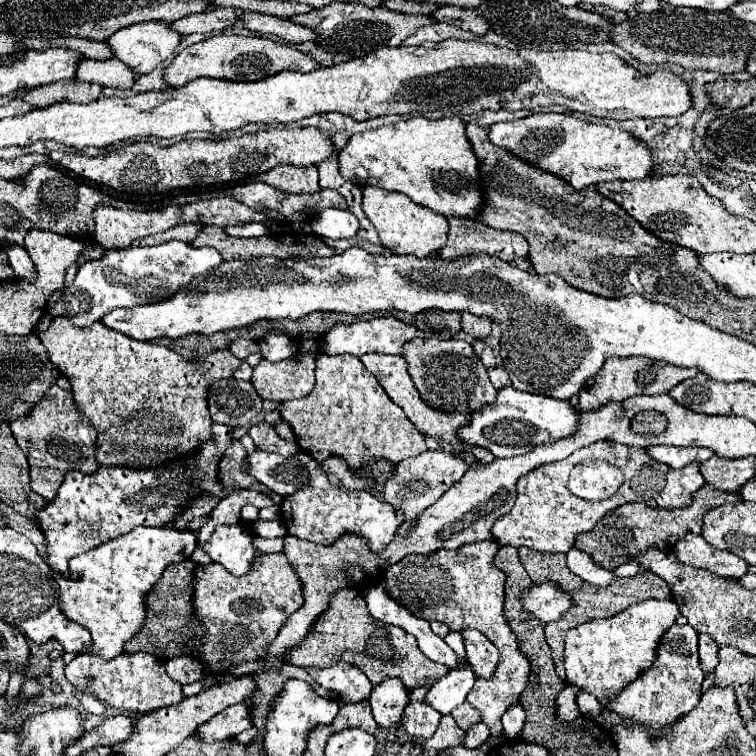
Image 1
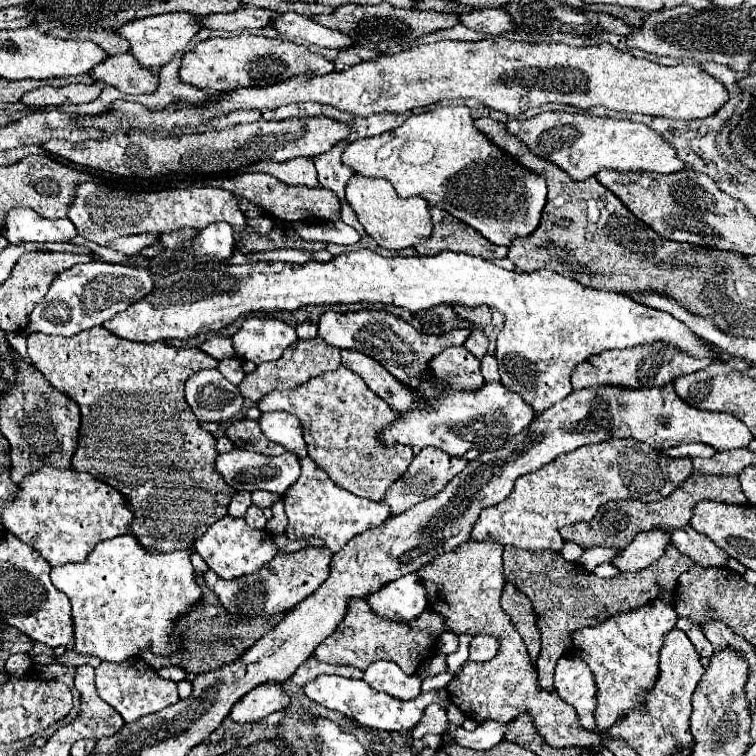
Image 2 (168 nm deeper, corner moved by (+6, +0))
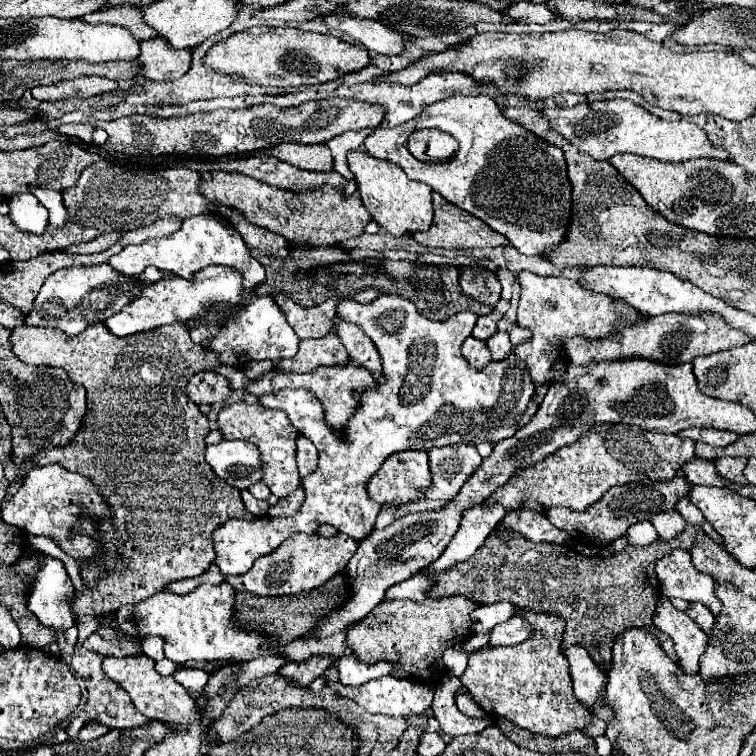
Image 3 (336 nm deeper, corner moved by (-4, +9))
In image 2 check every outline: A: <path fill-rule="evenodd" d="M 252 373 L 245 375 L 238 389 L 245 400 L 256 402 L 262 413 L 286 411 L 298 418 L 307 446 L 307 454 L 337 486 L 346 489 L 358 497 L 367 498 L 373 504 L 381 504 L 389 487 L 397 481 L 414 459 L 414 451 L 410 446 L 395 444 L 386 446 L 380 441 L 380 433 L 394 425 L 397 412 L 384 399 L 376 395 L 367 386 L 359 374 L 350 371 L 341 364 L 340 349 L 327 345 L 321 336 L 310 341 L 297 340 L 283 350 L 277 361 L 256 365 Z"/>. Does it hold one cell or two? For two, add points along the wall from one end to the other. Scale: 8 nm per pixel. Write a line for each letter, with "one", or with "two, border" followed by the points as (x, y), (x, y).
A: two, border (340, 364), (294, 388), (268, 392), (256, 402)

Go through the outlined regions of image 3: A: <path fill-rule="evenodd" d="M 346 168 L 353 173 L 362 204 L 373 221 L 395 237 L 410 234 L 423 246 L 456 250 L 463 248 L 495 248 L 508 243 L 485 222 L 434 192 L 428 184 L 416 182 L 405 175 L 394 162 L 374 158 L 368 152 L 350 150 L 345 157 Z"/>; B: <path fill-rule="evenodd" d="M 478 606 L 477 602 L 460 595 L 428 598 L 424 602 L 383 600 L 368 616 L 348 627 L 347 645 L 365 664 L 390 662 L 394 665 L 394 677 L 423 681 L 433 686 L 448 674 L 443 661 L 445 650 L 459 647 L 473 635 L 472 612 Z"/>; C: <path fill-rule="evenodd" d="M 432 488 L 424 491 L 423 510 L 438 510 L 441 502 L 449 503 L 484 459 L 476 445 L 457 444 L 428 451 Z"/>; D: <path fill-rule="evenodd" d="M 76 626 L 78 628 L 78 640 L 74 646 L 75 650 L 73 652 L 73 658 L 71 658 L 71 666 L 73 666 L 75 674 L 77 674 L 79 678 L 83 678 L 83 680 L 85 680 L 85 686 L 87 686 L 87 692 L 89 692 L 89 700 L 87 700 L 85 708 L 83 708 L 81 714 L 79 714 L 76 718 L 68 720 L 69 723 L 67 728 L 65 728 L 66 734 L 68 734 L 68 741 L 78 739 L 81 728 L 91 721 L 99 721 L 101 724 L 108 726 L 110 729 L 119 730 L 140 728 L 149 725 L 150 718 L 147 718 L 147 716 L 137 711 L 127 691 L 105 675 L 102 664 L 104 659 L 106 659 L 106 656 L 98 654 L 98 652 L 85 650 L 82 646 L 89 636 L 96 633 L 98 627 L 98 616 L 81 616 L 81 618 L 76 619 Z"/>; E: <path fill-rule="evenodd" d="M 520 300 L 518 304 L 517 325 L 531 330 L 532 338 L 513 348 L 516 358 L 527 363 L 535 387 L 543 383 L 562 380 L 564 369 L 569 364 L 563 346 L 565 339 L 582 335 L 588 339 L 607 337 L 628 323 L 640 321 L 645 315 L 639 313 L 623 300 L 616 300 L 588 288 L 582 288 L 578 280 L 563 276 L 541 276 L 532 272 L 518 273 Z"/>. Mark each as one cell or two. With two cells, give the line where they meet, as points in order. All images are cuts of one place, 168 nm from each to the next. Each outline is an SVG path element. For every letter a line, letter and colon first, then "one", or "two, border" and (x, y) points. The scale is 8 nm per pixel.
A: two, border (433, 191), (431, 193), (432, 222), (426, 230), (409, 233)
B: one
C: one
D: one
E: one

